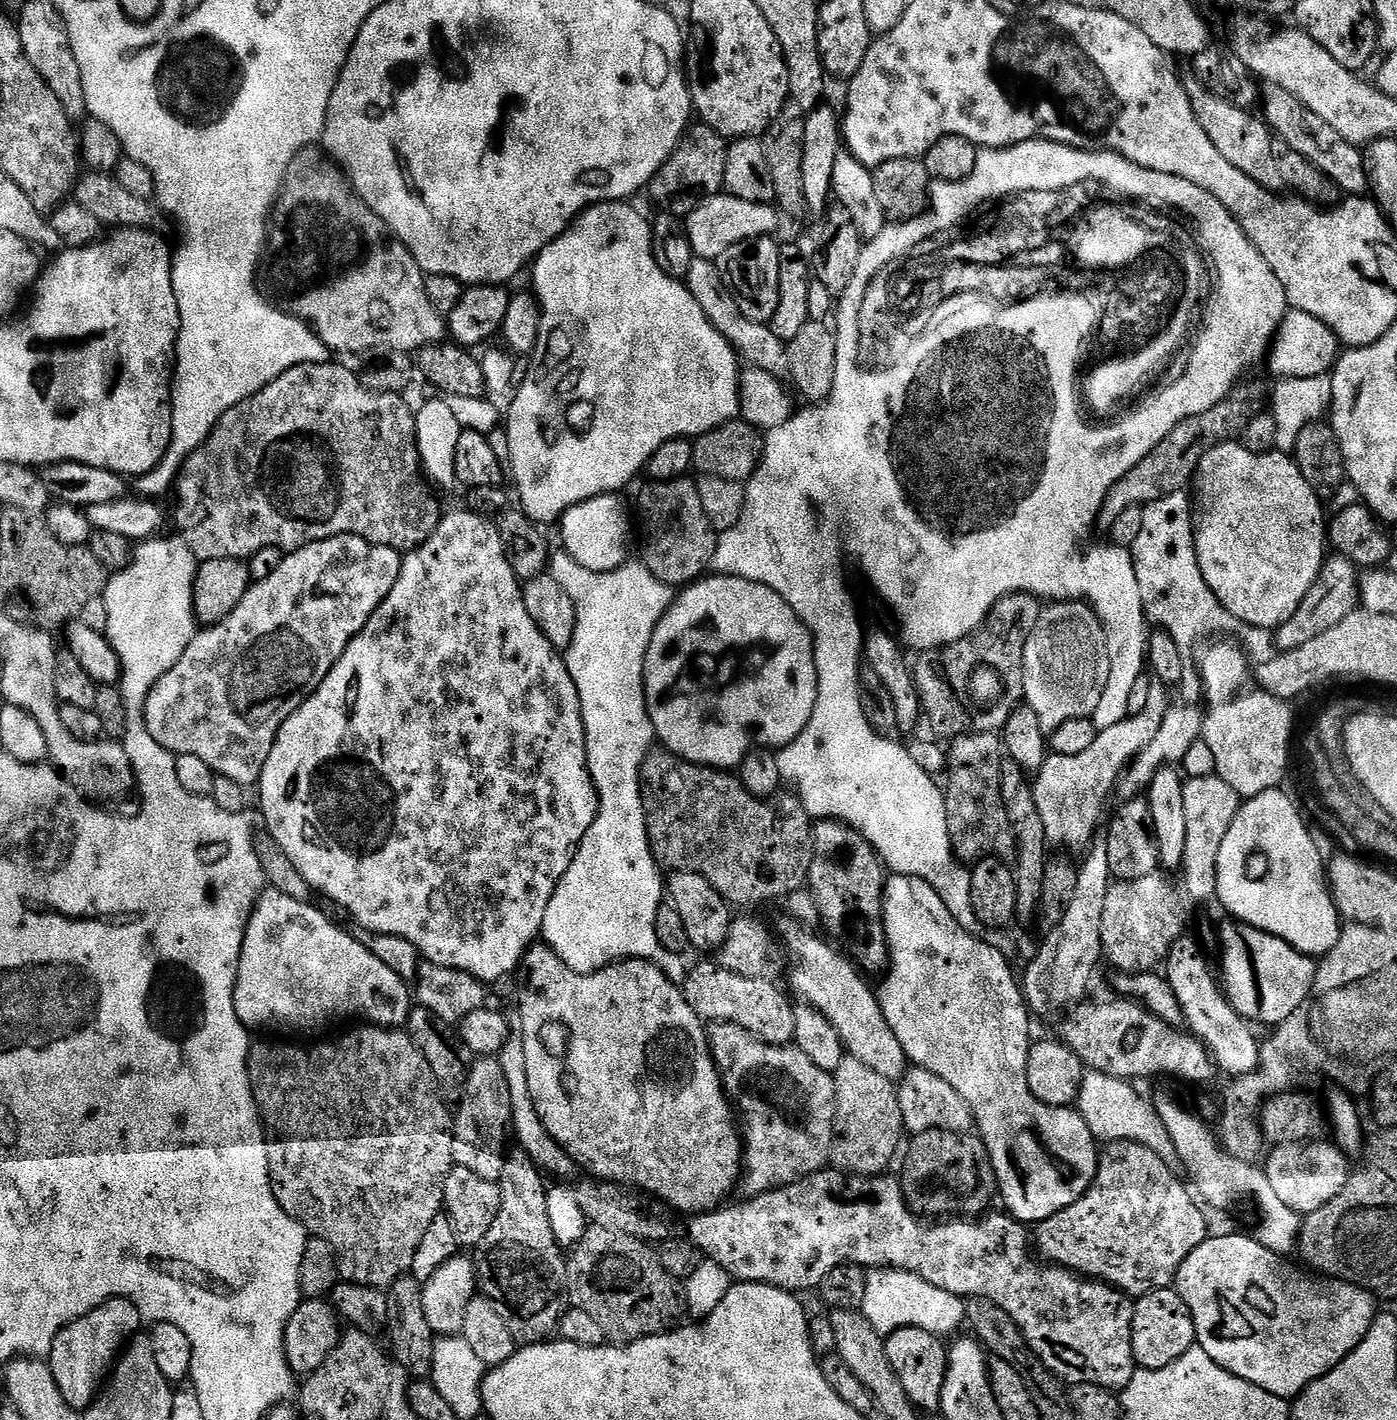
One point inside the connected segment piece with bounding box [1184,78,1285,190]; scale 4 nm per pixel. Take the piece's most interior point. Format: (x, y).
(1245, 141)

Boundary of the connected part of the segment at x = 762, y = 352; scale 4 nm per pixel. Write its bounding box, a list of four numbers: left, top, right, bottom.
[682,256,791,378]

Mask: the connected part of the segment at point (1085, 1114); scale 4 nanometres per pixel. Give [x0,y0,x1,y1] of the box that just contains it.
[1078,1071,1179,1166]

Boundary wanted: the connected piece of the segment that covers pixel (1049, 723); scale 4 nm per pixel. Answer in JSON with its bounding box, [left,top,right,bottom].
[1024,602,1110,734]

